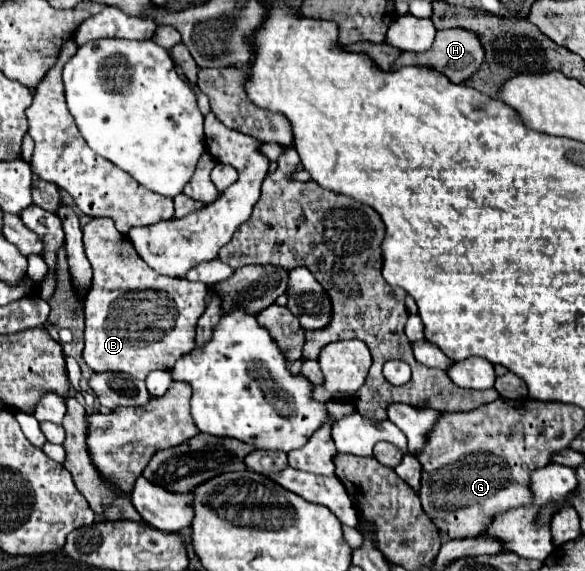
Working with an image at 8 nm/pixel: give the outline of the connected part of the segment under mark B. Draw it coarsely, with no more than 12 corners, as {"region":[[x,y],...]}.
{"region":[[109,218],[93,266],[85,364],[145,380],[195,346],[203,282],[155,274]]}

